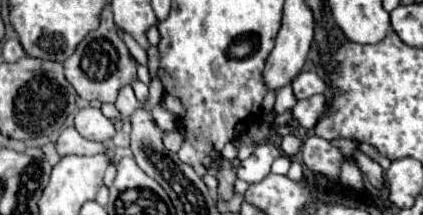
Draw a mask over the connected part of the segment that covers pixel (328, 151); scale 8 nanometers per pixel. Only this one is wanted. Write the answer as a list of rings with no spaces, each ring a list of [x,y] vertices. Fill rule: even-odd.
[[[311,135],[301,147],[301,161],[311,171],[315,171],[315,173],[327,177],[329,181],[337,183],[345,155],[331,141],[321,139],[317,135]]]

